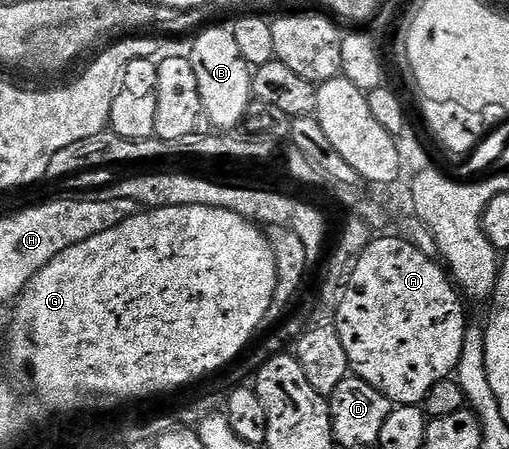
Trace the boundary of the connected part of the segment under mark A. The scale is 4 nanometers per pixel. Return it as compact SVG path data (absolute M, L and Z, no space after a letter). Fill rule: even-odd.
M401 235L398 236L382 236L379 240L378 237L371 239L368 247L360 254L360 258L350 275L350 281L346 283L346 290L337 301L337 304L339 304L336 327L340 334L340 342L344 342L344 354L348 354L350 372L353 375L359 376L364 382L368 382L368 386L376 386L376 390L380 390L380 394L384 394L389 398L391 405L421 405L426 399L428 390L432 390L432 386L436 386L436 382L449 380L455 375L458 363L462 357L462 351L464 350L464 338L466 337L468 319L466 320L466 312L462 309L463 297L460 295L453 279L448 275L447 269L434 256L424 254L409 240Z

